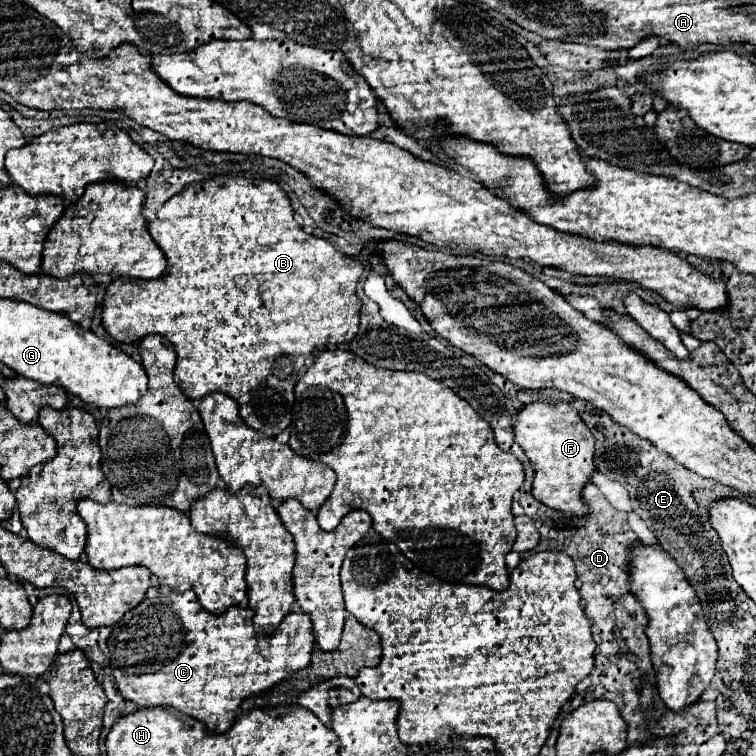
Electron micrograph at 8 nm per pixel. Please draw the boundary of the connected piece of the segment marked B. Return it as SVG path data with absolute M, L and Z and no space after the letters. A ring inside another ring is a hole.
M214 176L204 182L188 184L182 192L172 196L156 214L154 220L148 222L148 232L154 236L156 244L162 248L166 256L166 272L160 280L132 280L132 278L114 278L110 286L106 288L106 296L102 300L102 326L104 330L116 340L124 344L140 342L146 334L160 334L166 340L170 340L176 348L178 362L176 362L176 384L178 388L190 398L204 398L210 392L224 392L232 396L240 406L242 420L266 436L274 438L278 432L282 432L290 424L292 404L294 404L294 386L298 378L302 376L306 358L324 344L342 344L350 342L358 332L358 296L356 296L356 284L362 276L362 264L342 252L338 252L328 240L306 234L294 220L294 212L290 206L290 198L286 192L272 180L254 180L244 176Z

